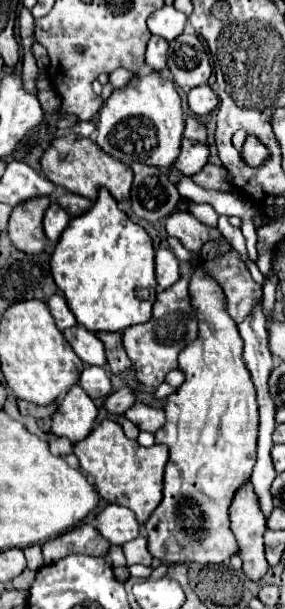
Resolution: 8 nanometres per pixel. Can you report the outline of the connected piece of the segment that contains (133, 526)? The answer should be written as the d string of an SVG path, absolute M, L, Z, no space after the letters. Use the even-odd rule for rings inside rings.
M108 504L96 514L96 530L110 542L122 546L140 534L140 526L130 508Z

